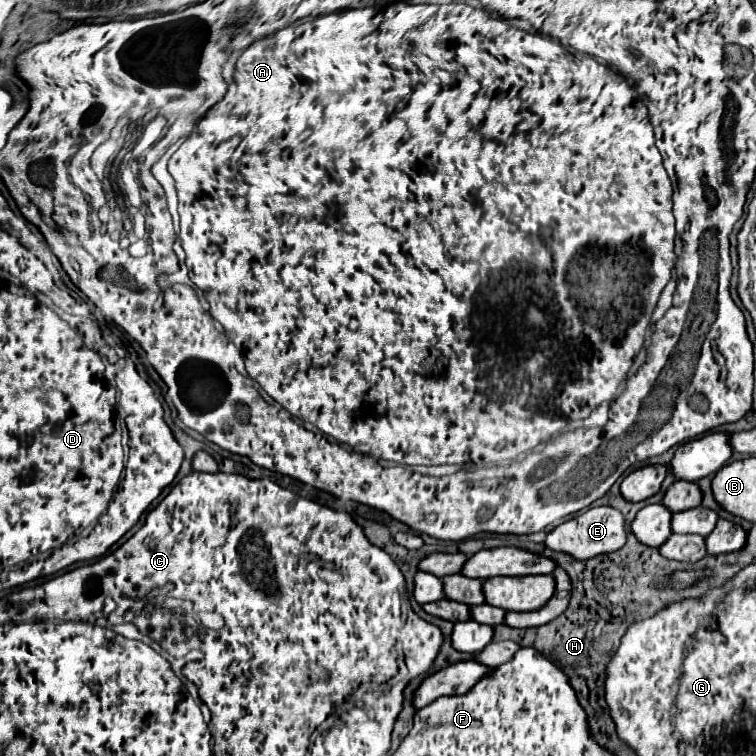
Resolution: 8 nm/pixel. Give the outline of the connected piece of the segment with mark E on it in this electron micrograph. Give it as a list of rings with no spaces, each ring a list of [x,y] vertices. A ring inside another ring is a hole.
[[[592,507],[586,513],[570,519],[570,521],[564,521],[546,537],[548,549],[568,553],[574,559],[592,559],[596,555],[612,553],[612,551],[618,551],[622,547],[622,543],[626,543],[624,517],[620,511],[616,511],[612,507]]]

